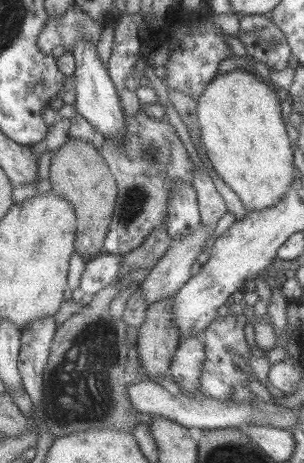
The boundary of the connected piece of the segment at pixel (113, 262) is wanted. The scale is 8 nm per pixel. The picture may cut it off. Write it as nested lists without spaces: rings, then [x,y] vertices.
[[[103,252],[85,260],[79,288],[86,294],[87,299],[115,278],[121,257],[122,255]]]

